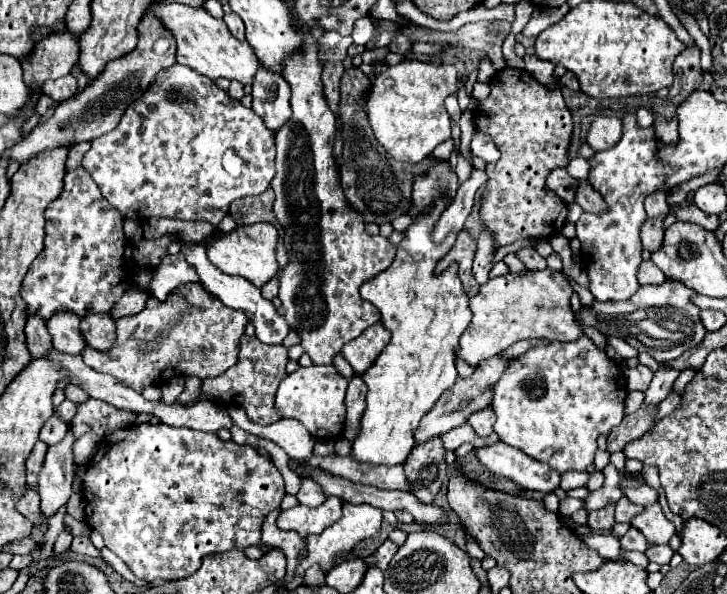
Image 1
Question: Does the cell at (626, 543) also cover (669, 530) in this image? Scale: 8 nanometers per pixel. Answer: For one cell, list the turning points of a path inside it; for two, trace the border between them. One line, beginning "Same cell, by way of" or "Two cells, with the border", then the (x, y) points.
Two cells, with the border (630, 526), (639, 529), (639, 531), (641, 531), (641, 533), (645, 536), (645, 539), (652, 546)

